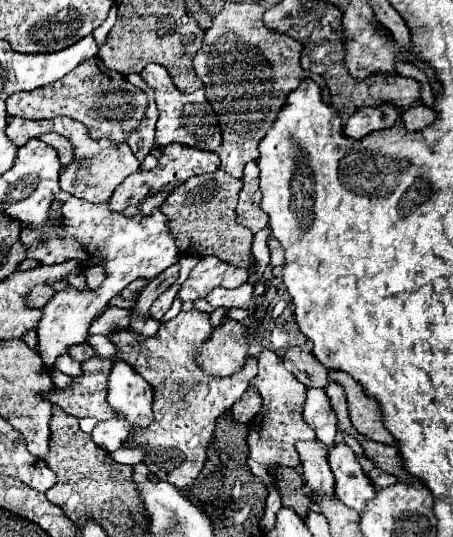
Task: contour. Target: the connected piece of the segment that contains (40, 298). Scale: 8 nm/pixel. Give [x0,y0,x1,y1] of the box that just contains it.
[27,284,55,308]

